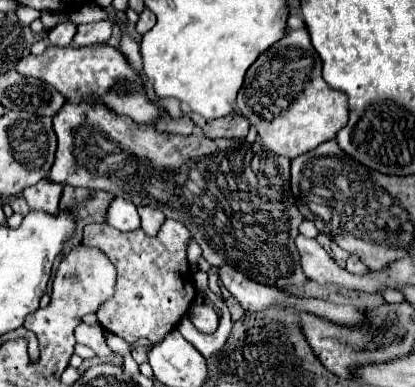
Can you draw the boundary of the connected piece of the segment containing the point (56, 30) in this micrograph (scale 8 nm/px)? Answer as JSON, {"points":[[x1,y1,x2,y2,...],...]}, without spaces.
{"points":[[61,23,49,31,47,41,49,41,49,45,59,45,59,47,71,45,75,31,77,31,75,23]]}

